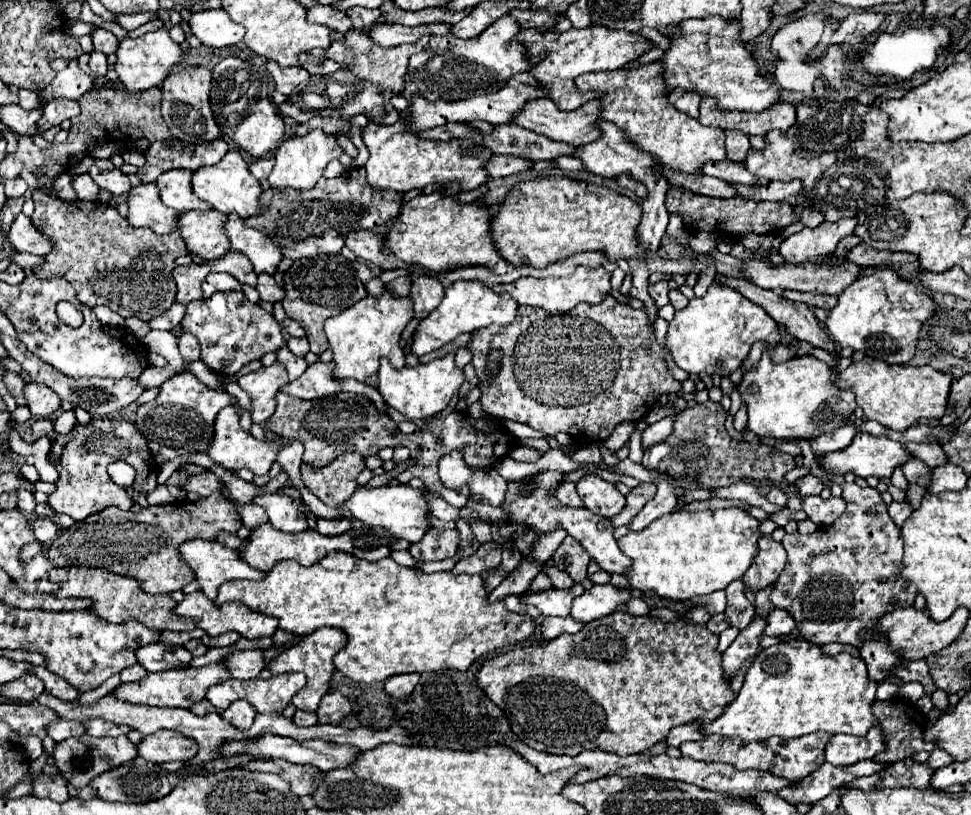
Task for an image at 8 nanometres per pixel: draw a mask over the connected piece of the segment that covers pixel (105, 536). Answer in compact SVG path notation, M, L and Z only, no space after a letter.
M220 493L204 497L198 503L190 503L190 501L182 501L178 505L168 503L168 505L142 509L140 513L120 511L116 507L106 507L104 511L98 511L84 521L76 521L68 529L60 529L54 543L46 549L46 559L54 567L100 567L100 569L106 569L106 571L116 573L116 575L132 577L140 583L140 589L144 593L150 593L150 595L172 593L172 591L178 591L192 581L192 571L188 571L188 567L184 567L184 563L180 563L180 557L176 555L176 547L180 543L184 543L184 539L214 539L220 529L236 533L240 527L242 527L242 521L236 515L234 505Z

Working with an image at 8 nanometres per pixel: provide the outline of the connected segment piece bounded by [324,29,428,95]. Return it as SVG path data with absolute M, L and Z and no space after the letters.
M350 29L344 35L344 43L332 43L324 51L324 59L334 59L336 63L344 65L344 69L354 73L360 81L368 81L368 83L378 85L382 89L390 89L392 85L392 93L396 95L404 89L404 73L408 69L408 59L412 57L412 53L426 47L426 43L428 41L418 41L414 45L400 45L400 47L392 47L392 49L382 49L382 47L376 47L376 43L372 43L368 39L364 29Z

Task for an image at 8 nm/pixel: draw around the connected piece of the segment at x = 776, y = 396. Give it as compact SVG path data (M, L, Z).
M766 351L756 369L746 373L736 387L748 409L748 429L760 437L800 437L810 441L850 423L856 409L854 393L838 389L832 369L810 355L772 363Z

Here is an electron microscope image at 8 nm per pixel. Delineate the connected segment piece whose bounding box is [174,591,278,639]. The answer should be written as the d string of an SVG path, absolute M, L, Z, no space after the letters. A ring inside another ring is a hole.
M200 591L186 595L184 601L176 605L174 613L176 615L186 615L186 617L198 617L198 627L204 629L210 637L216 637L216 635L222 635L222 633L228 633L228 631L236 631L236 633L240 633L246 639L264 639L264 637L272 637L274 631L278 629L278 619L276 617L268 617L268 615L256 613L250 607L246 607L244 603L240 603L240 601L224 603L218 609L210 599L200 595Z

